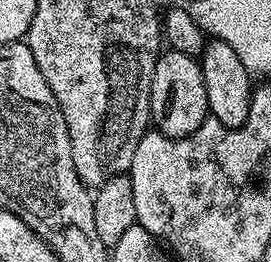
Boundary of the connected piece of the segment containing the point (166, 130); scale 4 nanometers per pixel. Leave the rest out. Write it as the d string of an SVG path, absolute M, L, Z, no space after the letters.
M172 49L162 50L151 77L147 114L153 118L152 126L172 139L182 139L195 133L195 129L199 129L210 118L207 85L203 85L201 64L194 56Z

